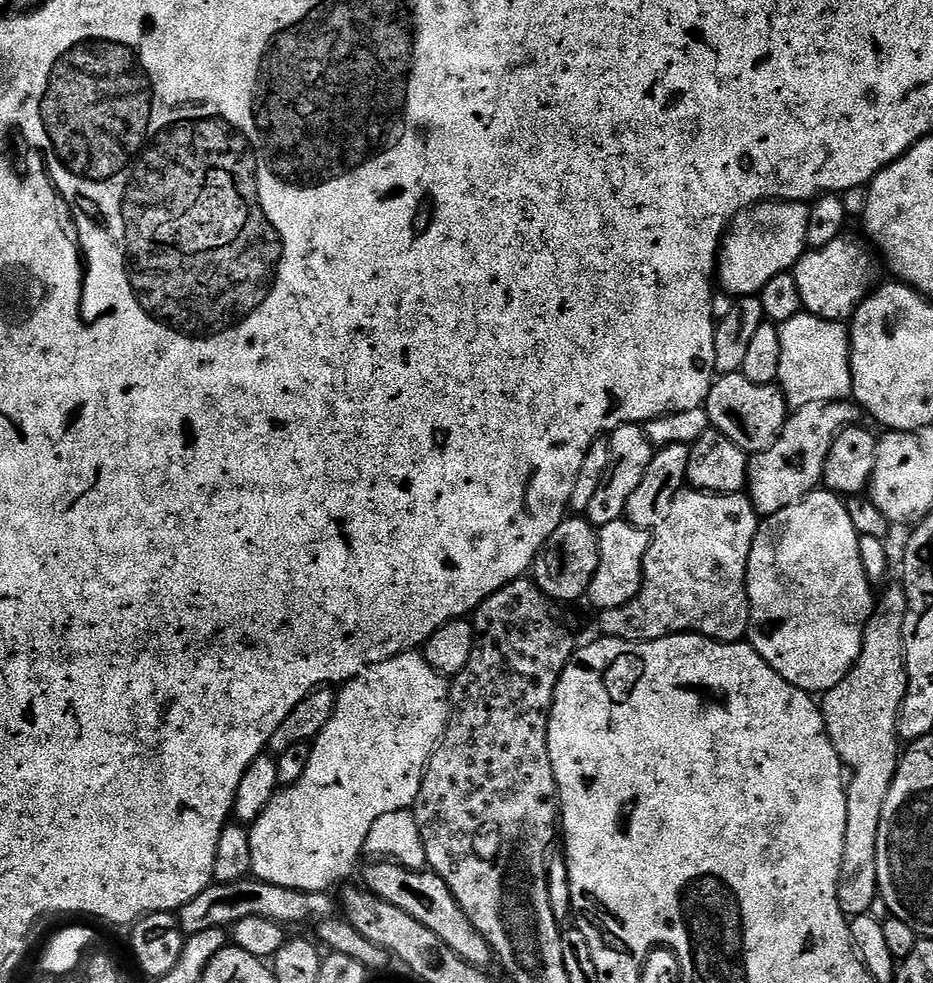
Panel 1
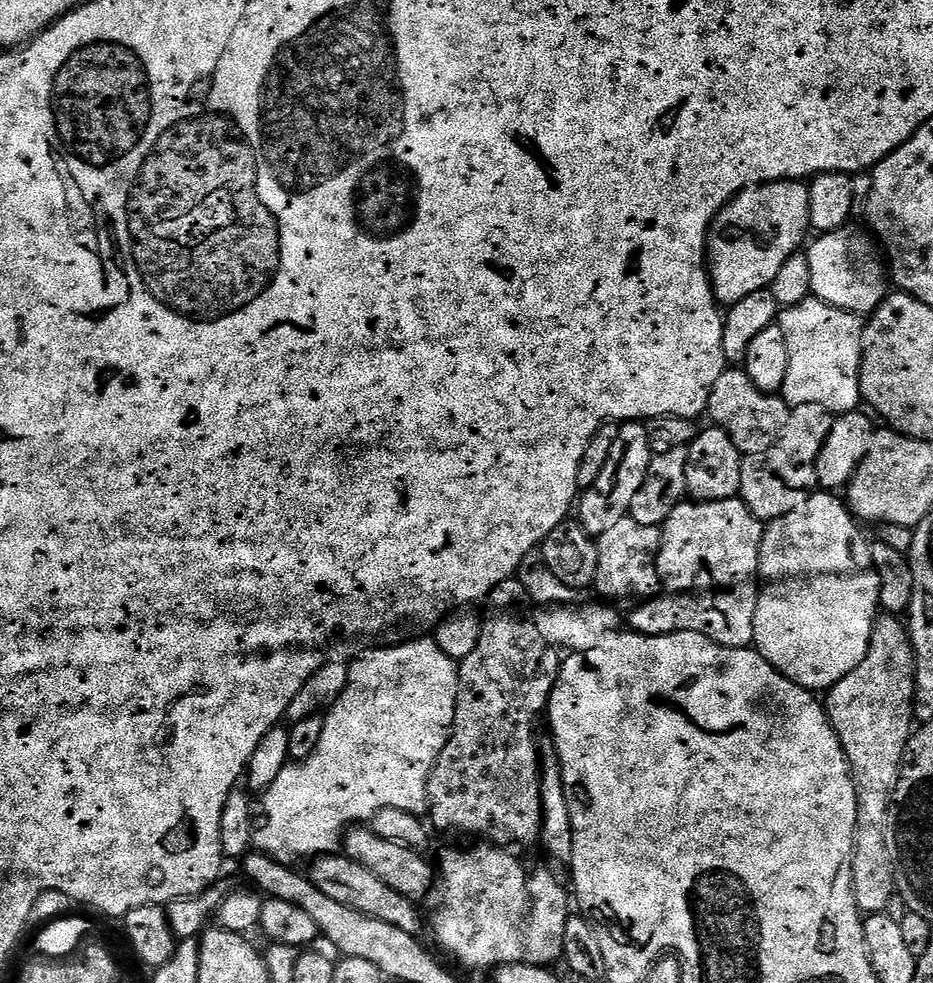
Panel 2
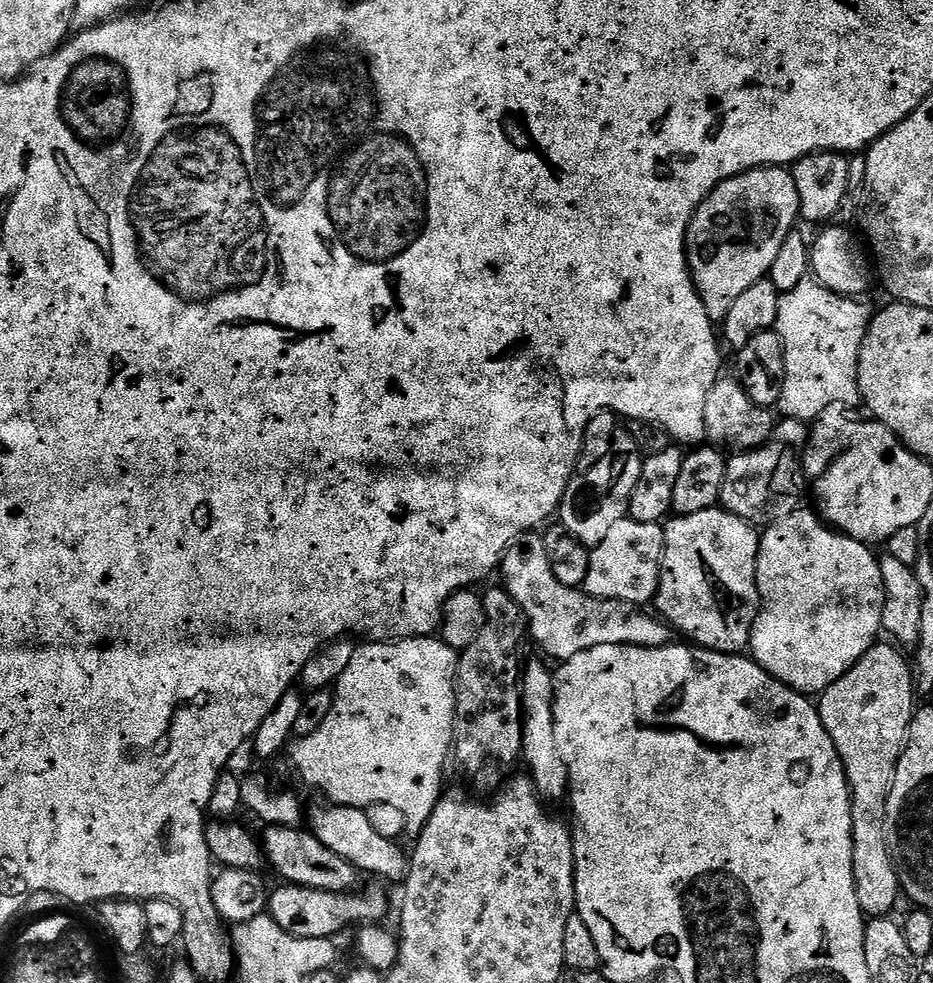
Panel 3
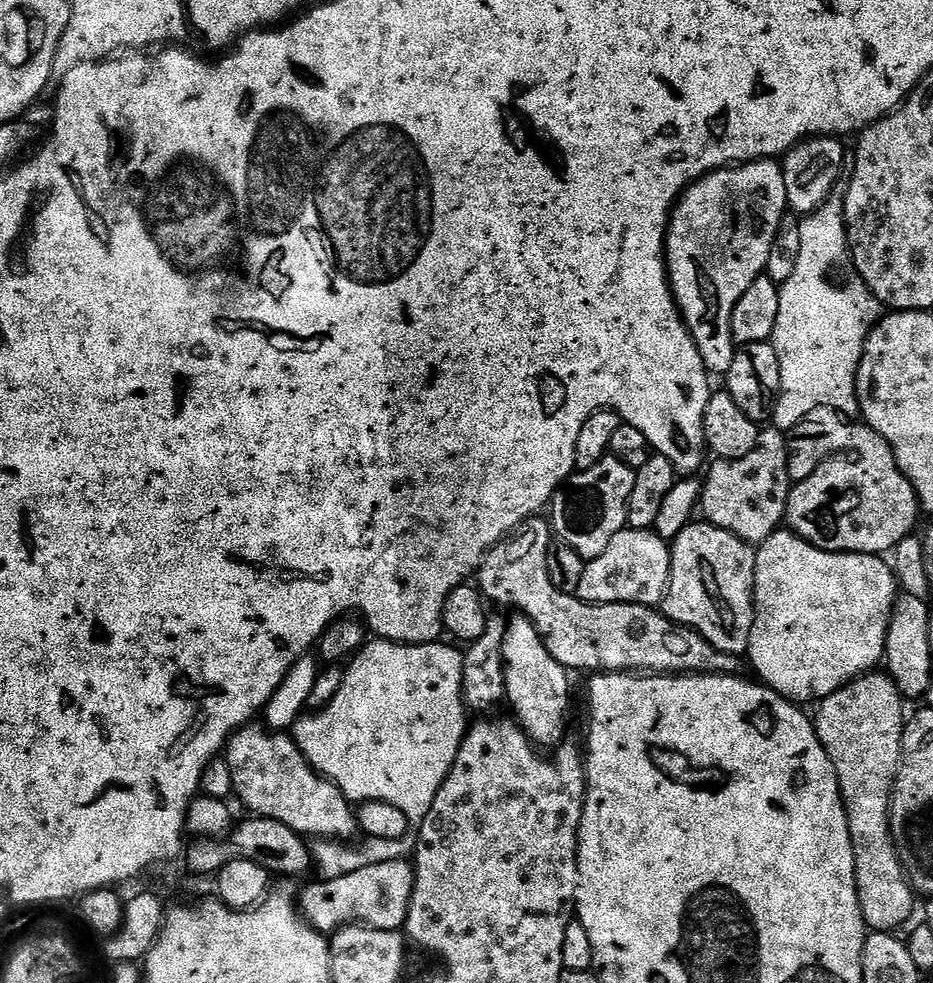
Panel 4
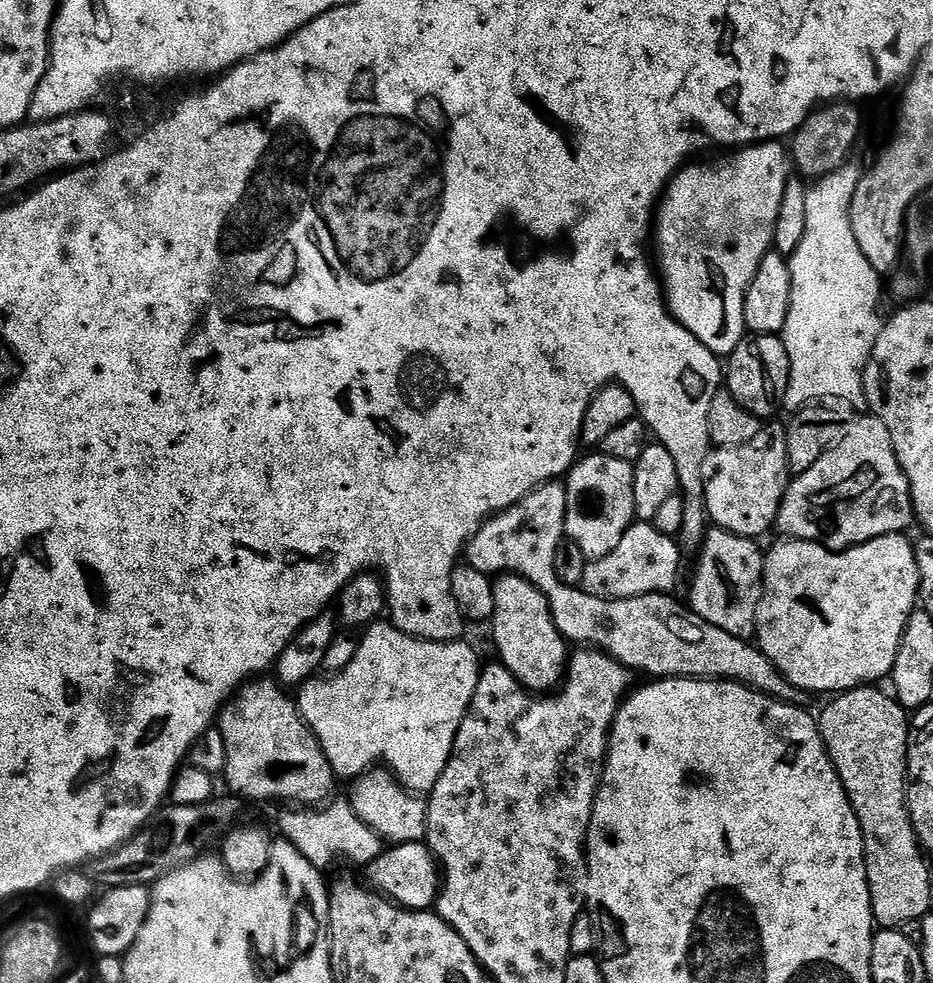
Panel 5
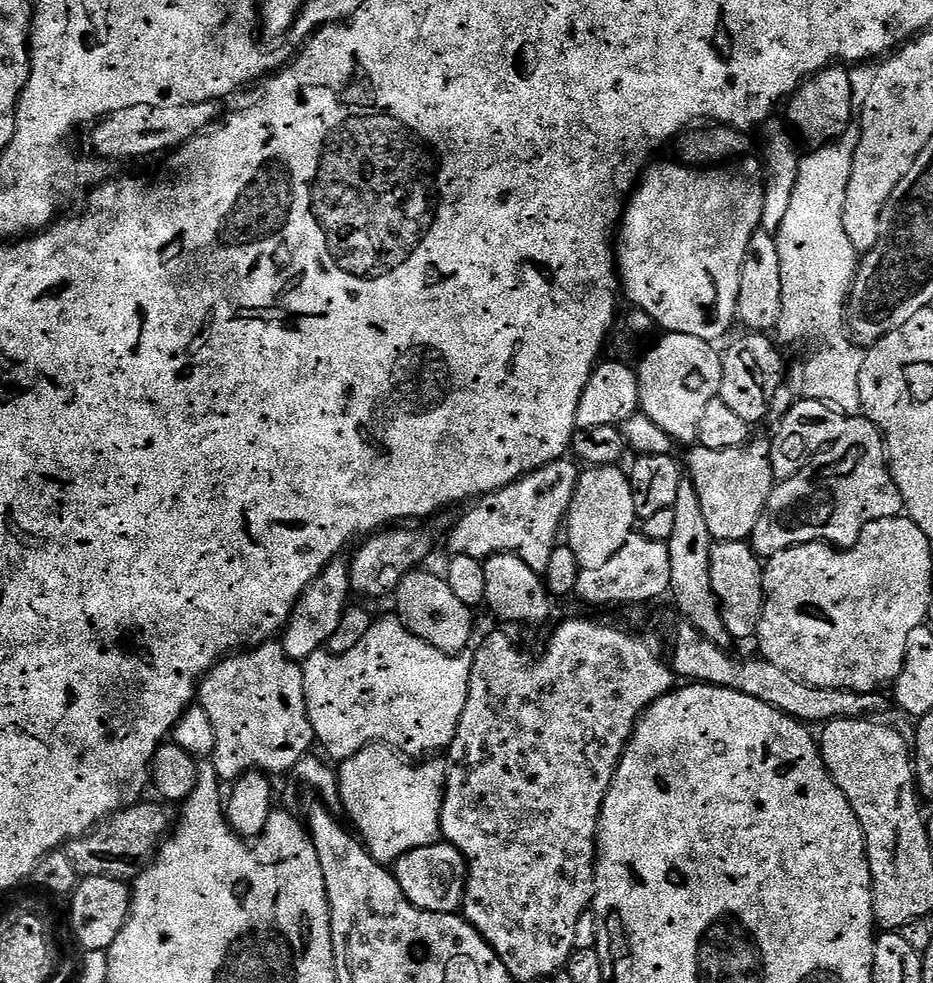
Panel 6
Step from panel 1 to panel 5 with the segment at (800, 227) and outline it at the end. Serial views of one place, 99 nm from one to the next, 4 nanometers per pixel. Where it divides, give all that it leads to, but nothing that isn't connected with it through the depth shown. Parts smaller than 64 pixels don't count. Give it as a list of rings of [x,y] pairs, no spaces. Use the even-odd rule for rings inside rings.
[[[761,142],[741,147],[739,150],[733,151],[736,152],[733,156],[724,156],[721,160],[710,161],[709,164],[689,163],[668,181],[666,195],[661,199],[654,213],[654,256],[658,261],[658,272],[662,277],[666,303],[672,315],[676,317],[677,322],[686,330],[690,330],[690,334],[694,334],[694,338],[698,338],[698,342],[702,342],[702,346],[706,346],[715,356],[721,358],[731,356],[733,350],[745,338],[744,299],[746,298],[746,290],[750,286],[754,274],[758,274],[758,266],[762,262],[764,255],[773,251],[774,226],[778,224],[778,210],[782,206],[782,194],[786,190],[790,179],[790,173],[788,173],[788,168],[790,172],[790,152],[785,145],[784,148],[782,145],[783,143],[780,142]]]

